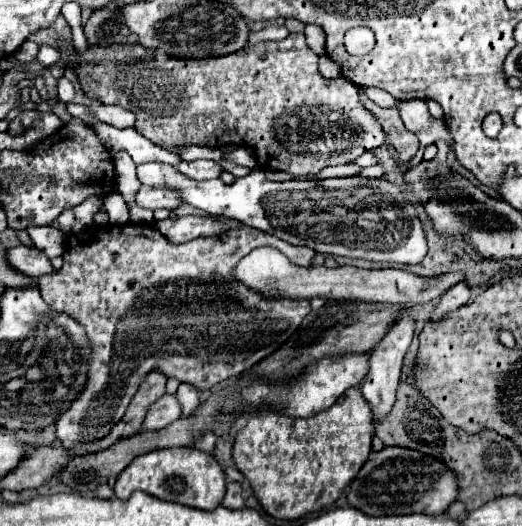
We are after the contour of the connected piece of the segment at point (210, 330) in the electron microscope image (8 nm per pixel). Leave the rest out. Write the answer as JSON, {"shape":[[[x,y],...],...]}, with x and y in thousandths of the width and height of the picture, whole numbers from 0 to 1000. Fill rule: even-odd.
{"shape":[[[199,426],[130,449],[115,517],[73,532],[88,578],[157,616],[172,658],[165,734],[107,802],[107,829],[119,844],[142,848],[142,840],[199,833],[234,795],[245,764],[287,707],[310,707],[318,719],[360,726],[379,741],[402,741],[444,715],[464,711],[464,703],[475,703],[475,696],[487,696],[487,688],[498,688],[510,673],[521,673],[548,650],[594,593],[594,574],[513,570],[487,559],[487,551],[471,551],[471,544],[448,536],[448,525],[441,525],[448,498],[498,468],[533,471],[575,506],[594,506],[594,494],[605,483],[598,471],[556,468],[556,460],[525,445],[475,430],[444,430],[433,445],[421,445],[418,456],[379,452],[349,464],[318,456],[287,426]]]}

